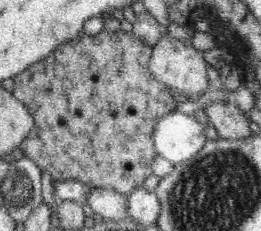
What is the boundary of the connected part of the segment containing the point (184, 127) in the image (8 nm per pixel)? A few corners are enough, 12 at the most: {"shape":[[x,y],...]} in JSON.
{"shape":[[168,113],[152,134],[169,164],[190,162],[209,140],[192,115]]}

